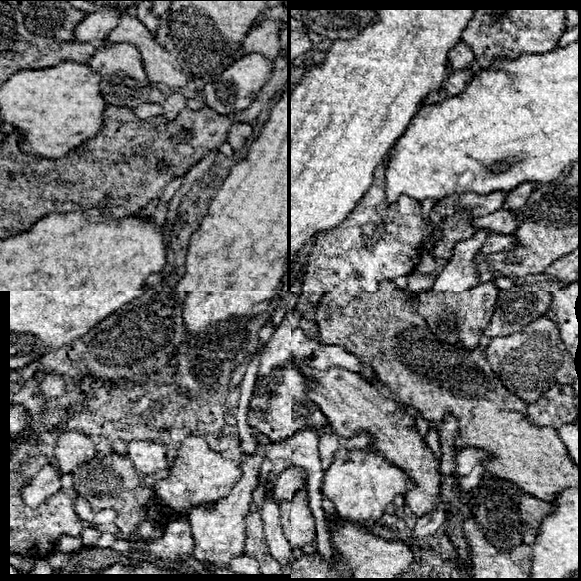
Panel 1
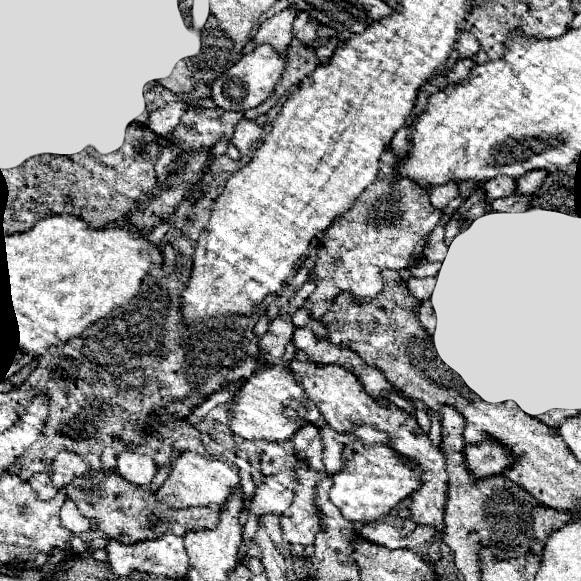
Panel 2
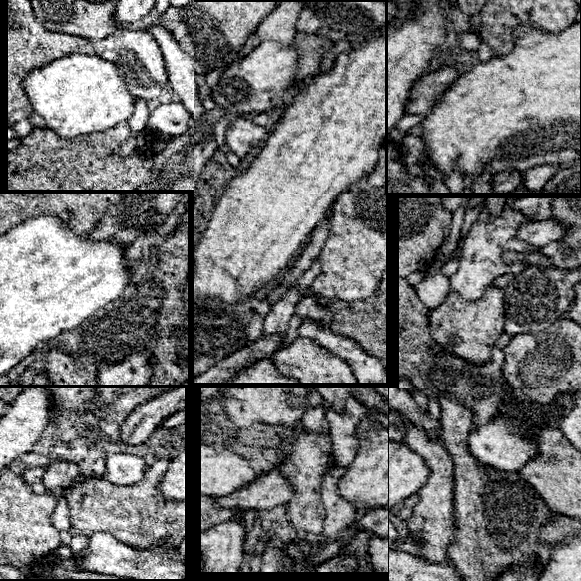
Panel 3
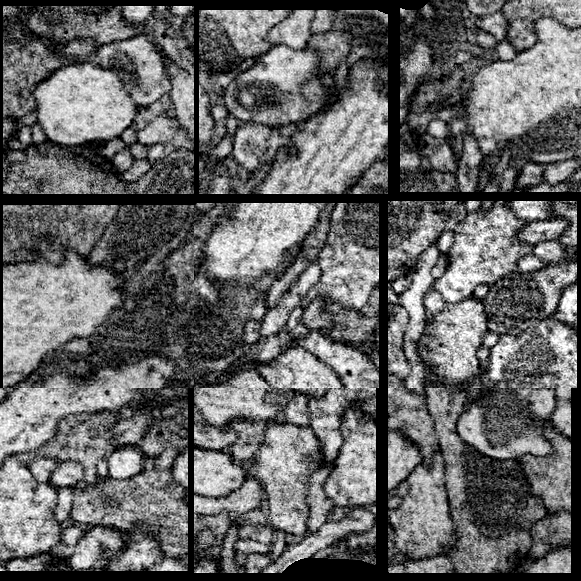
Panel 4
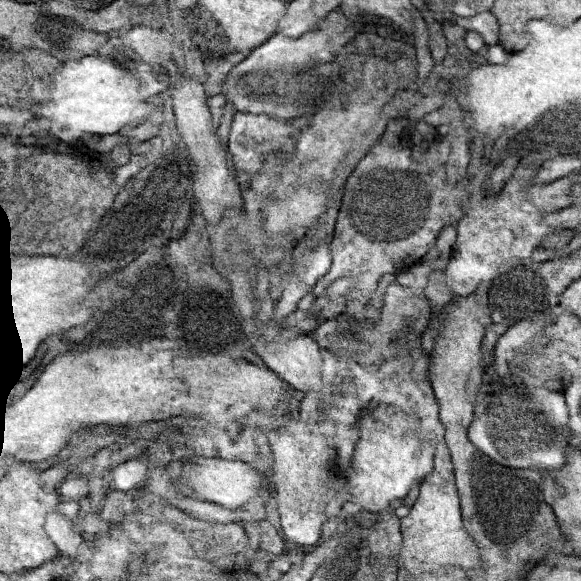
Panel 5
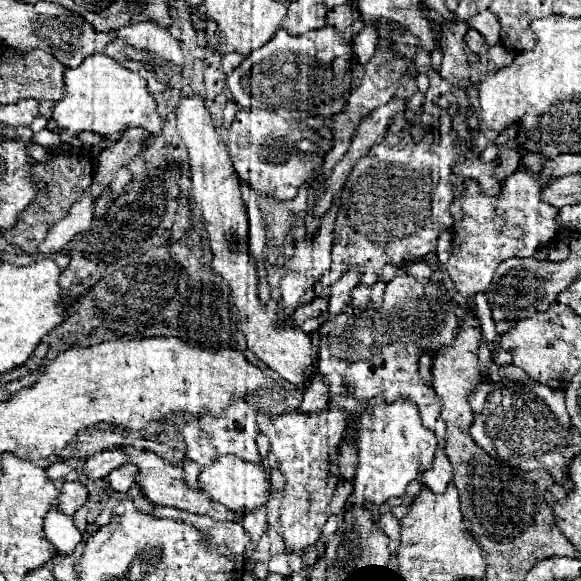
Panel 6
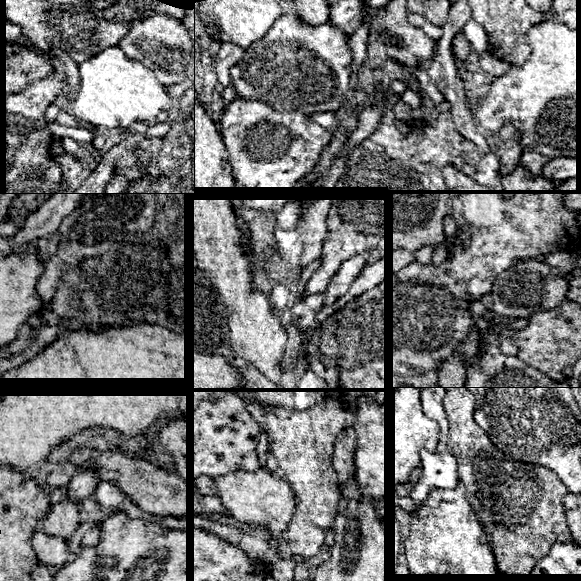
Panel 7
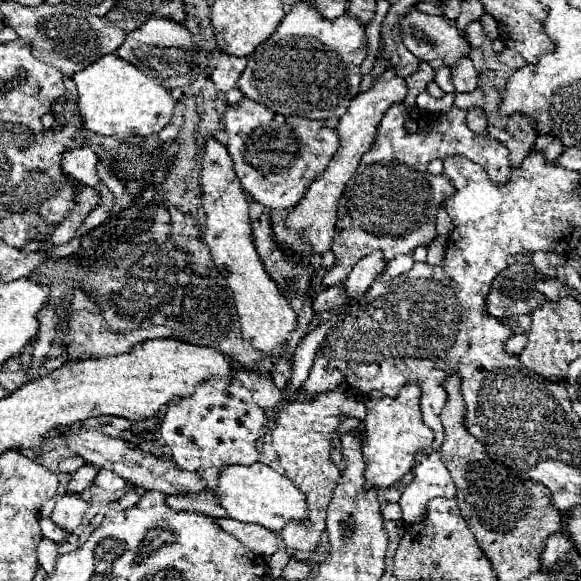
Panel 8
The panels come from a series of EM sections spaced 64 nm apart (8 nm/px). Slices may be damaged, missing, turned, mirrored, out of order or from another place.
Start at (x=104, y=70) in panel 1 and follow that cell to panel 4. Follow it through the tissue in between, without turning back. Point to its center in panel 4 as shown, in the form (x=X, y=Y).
(x=140, y=62)

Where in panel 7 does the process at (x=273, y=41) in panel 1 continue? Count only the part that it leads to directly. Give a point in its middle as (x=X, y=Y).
(x=313, y=8)

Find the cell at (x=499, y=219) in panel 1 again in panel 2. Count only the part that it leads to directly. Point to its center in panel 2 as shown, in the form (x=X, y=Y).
(x=518, y=207)

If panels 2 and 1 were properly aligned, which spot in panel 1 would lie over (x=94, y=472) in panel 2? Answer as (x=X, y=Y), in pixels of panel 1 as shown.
(x=104, y=464)

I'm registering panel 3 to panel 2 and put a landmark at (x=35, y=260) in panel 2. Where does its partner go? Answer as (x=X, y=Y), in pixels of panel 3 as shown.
(x=29, y=258)

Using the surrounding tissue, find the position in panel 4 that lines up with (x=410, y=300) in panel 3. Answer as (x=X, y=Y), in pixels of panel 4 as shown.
(x=394, y=303)

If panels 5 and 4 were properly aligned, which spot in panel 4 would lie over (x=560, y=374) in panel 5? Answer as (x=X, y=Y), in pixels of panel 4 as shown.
(x=555, y=381)

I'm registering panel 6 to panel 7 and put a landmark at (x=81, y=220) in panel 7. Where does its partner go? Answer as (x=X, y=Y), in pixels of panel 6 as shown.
(x=94, y=238)

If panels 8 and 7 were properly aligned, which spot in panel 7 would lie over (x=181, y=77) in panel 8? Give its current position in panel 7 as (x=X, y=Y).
(x=187, y=71)

